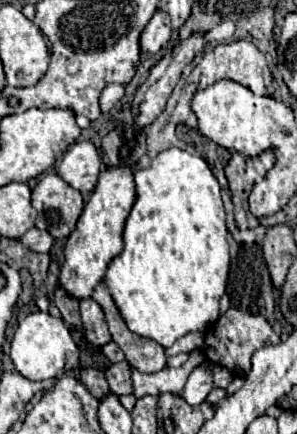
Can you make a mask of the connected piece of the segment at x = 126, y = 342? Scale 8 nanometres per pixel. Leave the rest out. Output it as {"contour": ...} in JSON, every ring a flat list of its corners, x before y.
{"contour":[[100,282,94,288,92,298,102,306,102,310,106,314,106,320,108,320,108,326,110,326,112,340,124,350,128,364,132,368,144,372,144,374,160,372,166,366,164,348,158,342,154,342,150,338,142,338,138,334,132,334,128,330,128,326,124,324,124,320,122,320,118,308,114,304,110,292,104,286,104,282]]}

